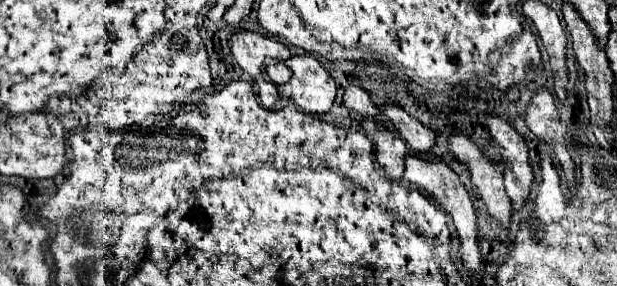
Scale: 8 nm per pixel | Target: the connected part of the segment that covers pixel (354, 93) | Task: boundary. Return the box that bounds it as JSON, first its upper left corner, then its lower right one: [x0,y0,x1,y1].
[343,85,379,117]

